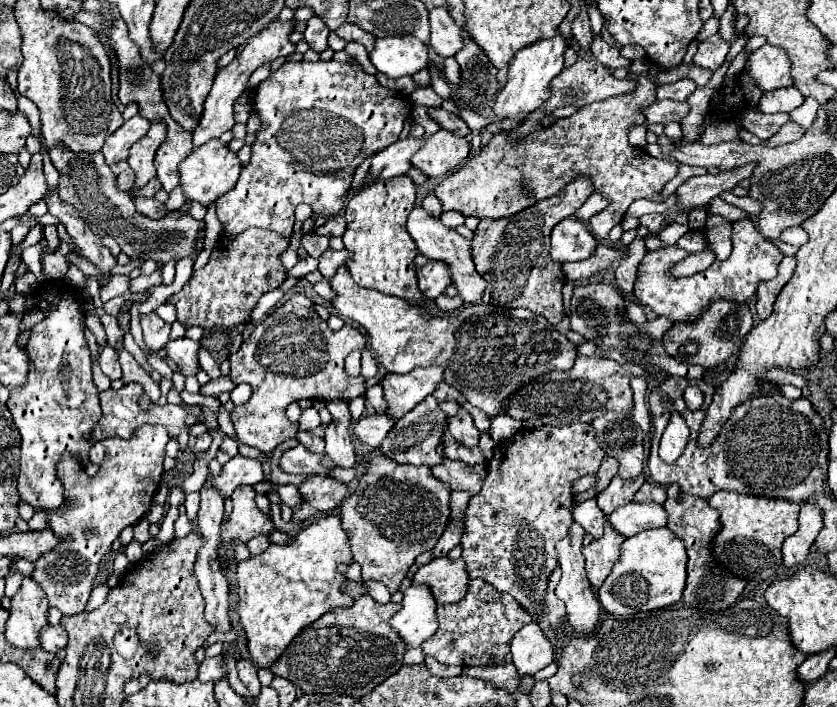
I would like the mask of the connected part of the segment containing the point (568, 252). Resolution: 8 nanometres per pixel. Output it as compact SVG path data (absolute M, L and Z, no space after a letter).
M566 218L552 230L552 246L550 256L554 262L576 262L588 258L596 248L596 238L588 232L588 228L576 220Z

